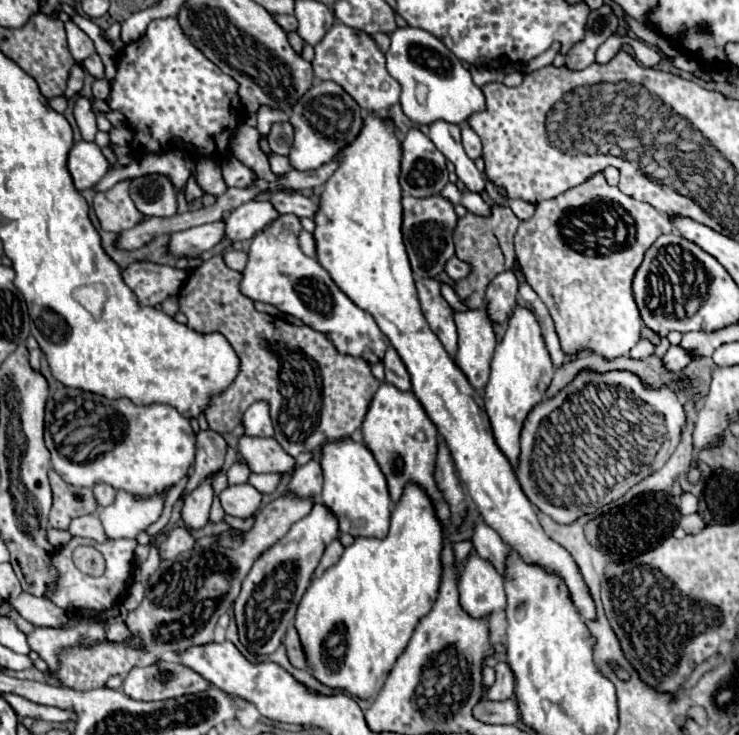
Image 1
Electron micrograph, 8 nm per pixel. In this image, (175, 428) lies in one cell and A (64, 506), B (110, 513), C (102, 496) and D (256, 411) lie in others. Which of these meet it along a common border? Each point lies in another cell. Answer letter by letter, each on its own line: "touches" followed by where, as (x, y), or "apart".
A: touches (68, 481)
B: touches (140, 498)
C: touches (106, 484)
D: apart

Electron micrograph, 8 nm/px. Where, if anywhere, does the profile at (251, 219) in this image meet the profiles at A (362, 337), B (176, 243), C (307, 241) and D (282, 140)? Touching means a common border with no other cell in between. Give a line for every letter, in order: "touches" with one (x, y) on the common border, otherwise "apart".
A: touches (263, 228)
B: touches (222, 229)
C: apart
D: apart

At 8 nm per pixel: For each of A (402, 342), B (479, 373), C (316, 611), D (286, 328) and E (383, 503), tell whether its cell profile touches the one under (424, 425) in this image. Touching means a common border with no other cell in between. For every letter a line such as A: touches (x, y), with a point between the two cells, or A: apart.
A: touches (425, 411)
B: apart
C: touches (429, 497)
D: touches (367, 406)
E: touches (378, 468)

